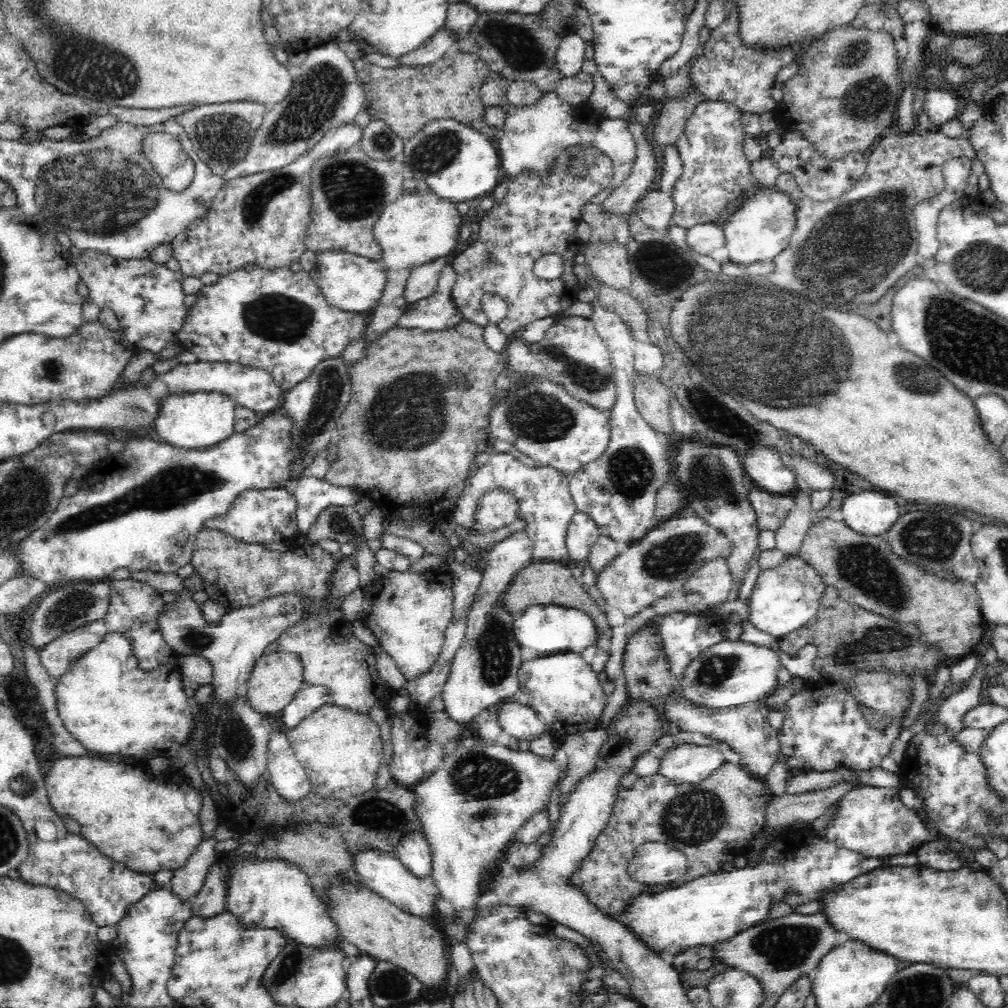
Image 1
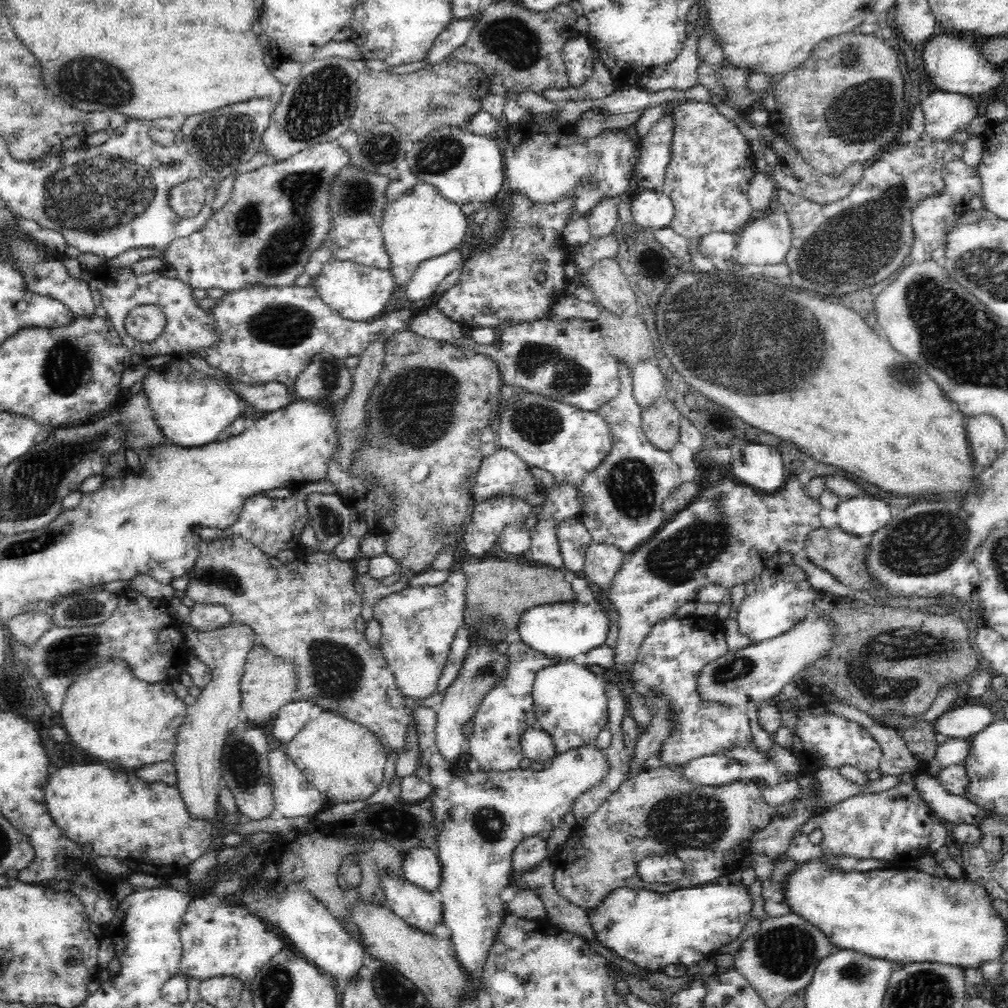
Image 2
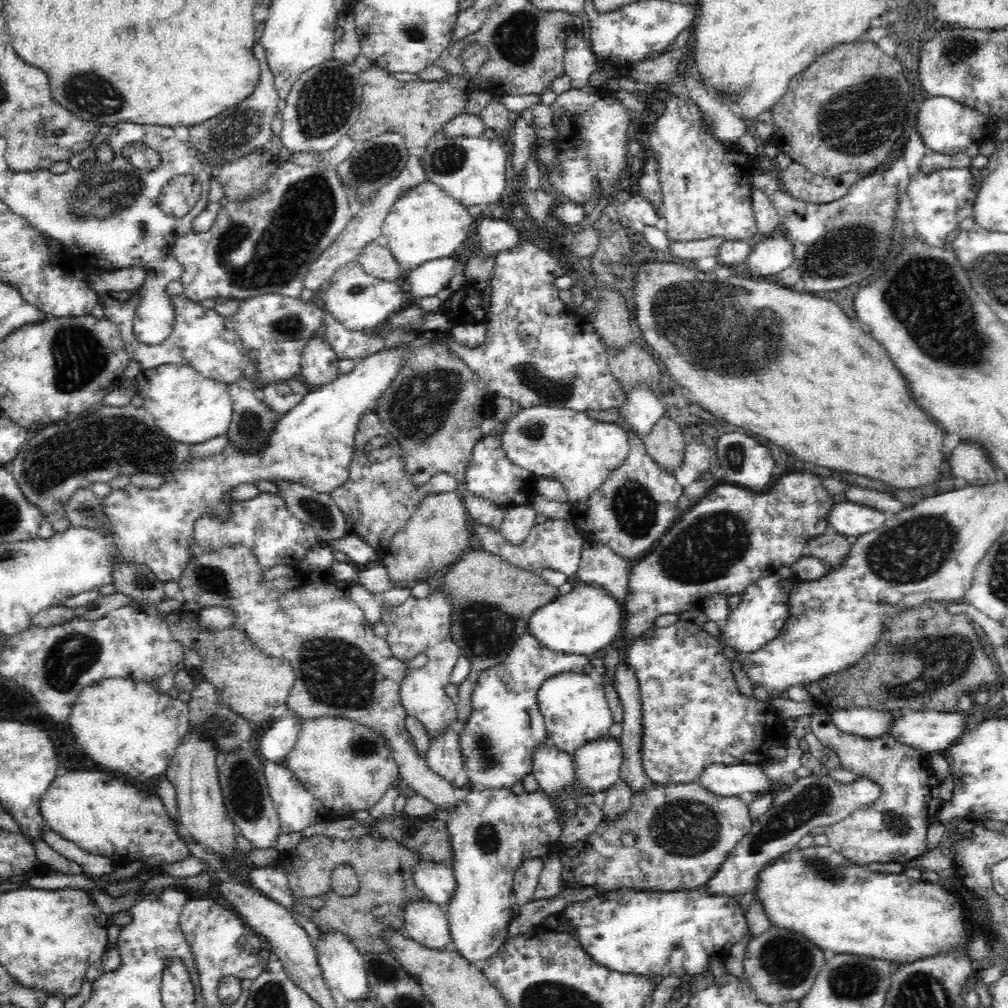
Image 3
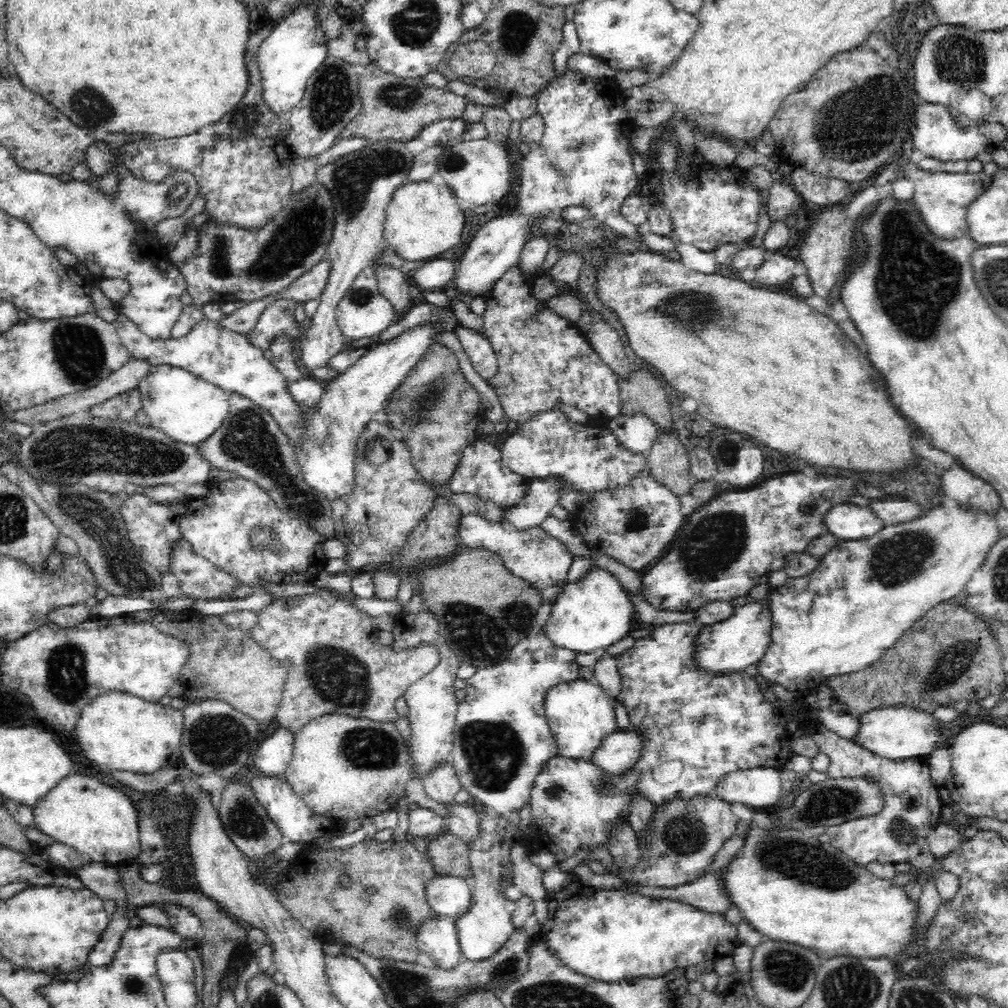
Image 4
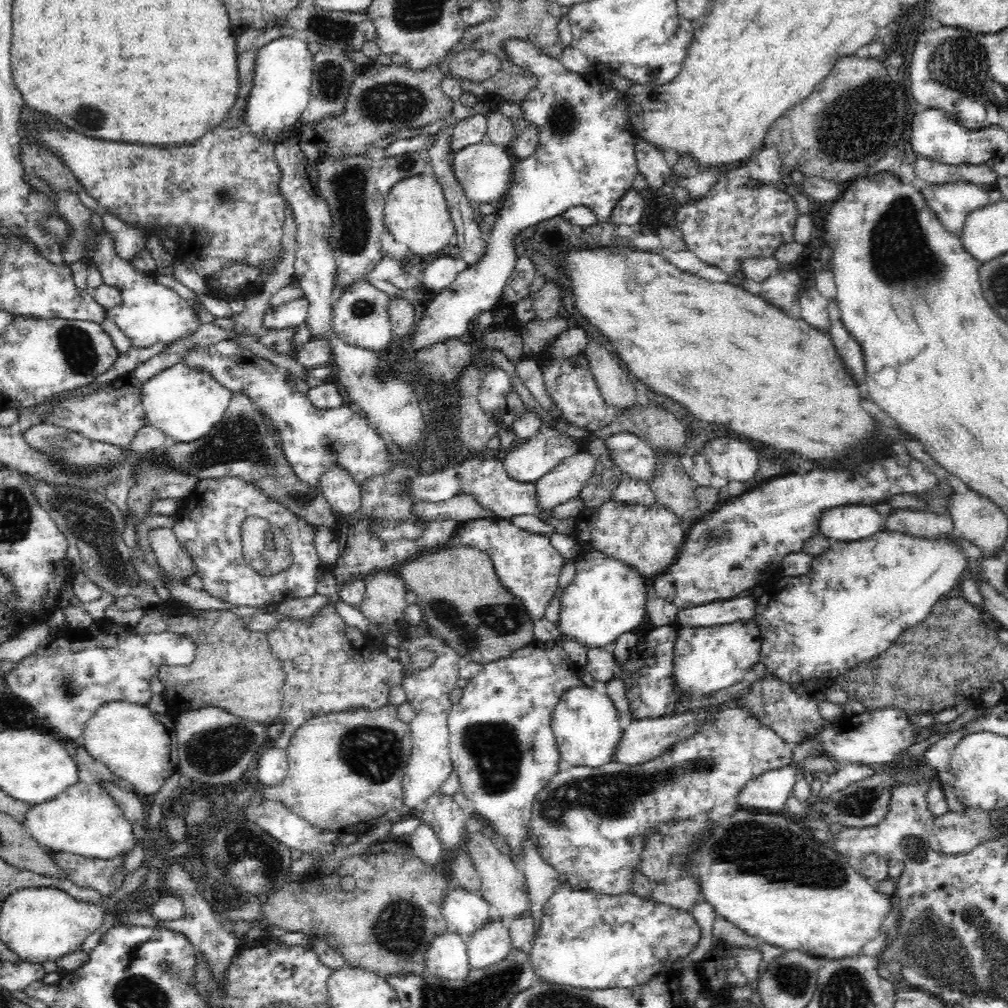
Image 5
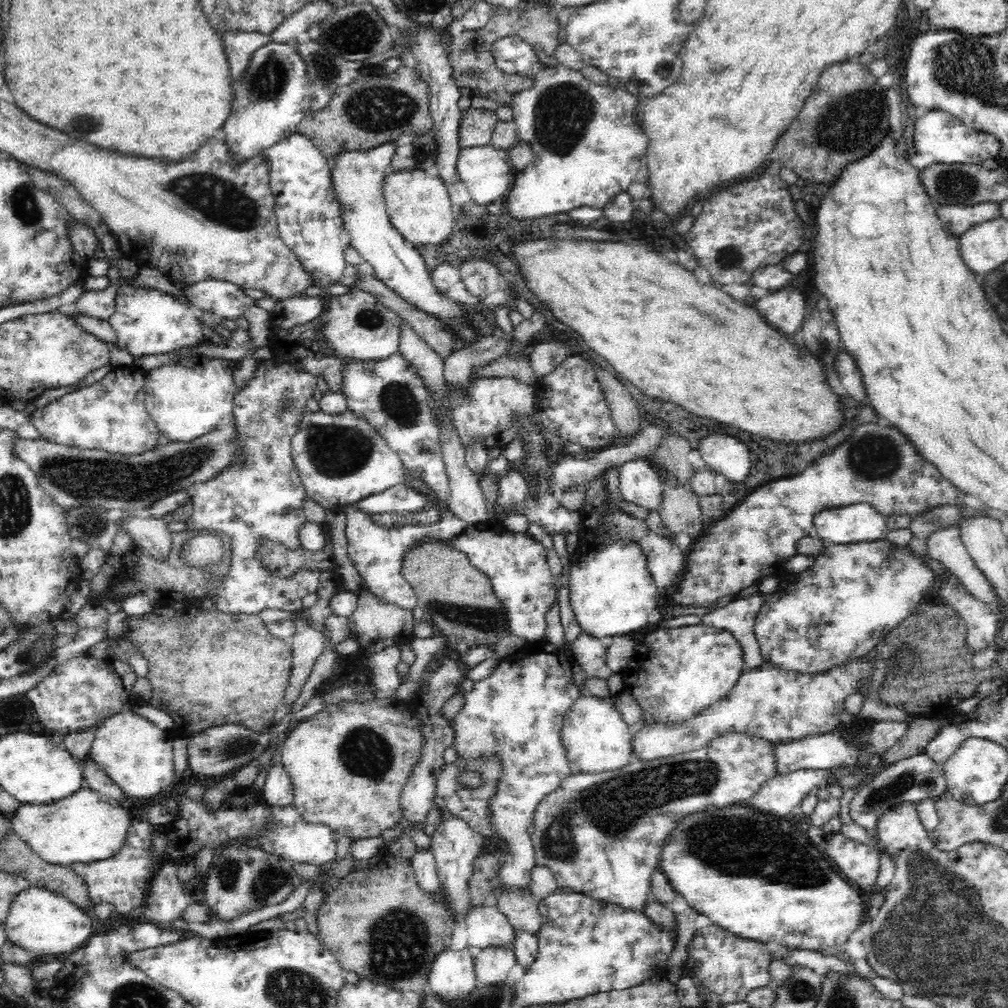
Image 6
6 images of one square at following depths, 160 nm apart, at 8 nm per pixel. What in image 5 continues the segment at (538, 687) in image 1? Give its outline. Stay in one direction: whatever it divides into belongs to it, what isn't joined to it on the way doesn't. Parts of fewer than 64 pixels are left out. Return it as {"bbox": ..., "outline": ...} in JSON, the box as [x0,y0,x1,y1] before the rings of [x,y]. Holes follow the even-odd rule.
{"bbox":[551,684,624,768],"outline":[[[582,684],[566,690],[556,702],[556,708],[552,712],[551,727],[560,750],[560,768],[570,766],[597,768],[613,762],[620,736],[624,732],[620,726],[620,714],[614,701],[599,685]]]}

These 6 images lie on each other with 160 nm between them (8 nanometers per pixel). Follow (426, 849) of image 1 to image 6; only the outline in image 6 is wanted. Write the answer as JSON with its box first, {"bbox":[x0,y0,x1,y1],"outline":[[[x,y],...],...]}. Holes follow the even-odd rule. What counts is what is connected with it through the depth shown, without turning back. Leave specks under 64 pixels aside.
{"bbox":[466,906,515,946],"outline":[[[470,906],[466,930],[470,946],[513,946],[515,928],[497,906]]]}

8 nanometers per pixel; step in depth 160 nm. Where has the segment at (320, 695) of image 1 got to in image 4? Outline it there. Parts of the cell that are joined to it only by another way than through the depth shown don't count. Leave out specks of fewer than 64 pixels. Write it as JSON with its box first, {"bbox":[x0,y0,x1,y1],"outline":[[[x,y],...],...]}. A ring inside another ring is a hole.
{"bbox":[254,726,294,776],"outline":[[[283,726],[265,738],[254,754],[260,775],[279,776],[288,769],[293,756],[294,734]]]}

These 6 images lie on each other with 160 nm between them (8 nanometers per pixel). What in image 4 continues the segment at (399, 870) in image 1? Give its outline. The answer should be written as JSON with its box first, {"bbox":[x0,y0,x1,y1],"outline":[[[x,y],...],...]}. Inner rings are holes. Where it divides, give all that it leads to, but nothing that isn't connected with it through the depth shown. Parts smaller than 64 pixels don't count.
{"bbox":[416,918,463,970],"outline":[[[424,918],[416,932],[418,952],[428,954],[436,967],[452,970],[463,961],[456,923],[452,918]]]}

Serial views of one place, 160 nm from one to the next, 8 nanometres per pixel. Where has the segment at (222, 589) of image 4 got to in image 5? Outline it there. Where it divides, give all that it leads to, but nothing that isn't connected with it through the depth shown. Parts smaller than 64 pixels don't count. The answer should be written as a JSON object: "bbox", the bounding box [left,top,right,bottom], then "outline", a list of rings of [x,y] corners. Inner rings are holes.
{"bbox":[147,527,196,578],"outline":[[[156,527],[149,530],[147,537],[162,569],[182,578],[196,574],[192,568],[192,557],[184,551],[173,529]]]}

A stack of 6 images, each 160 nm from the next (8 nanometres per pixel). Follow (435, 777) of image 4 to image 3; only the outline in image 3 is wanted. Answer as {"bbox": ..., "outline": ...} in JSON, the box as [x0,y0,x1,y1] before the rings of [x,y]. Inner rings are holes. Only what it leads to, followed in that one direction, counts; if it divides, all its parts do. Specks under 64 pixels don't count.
{"bbox":[425,723,464,782],"outline":[[[457,723],[446,726],[432,738],[430,748],[425,755],[426,763],[438,777],[454,782],[463,770],[464,756],[460,751],[460,727]]]}

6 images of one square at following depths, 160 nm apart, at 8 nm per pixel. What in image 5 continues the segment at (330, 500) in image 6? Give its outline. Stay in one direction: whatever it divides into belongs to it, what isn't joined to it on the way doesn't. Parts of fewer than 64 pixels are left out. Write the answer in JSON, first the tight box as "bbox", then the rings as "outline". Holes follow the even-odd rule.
{"bbox":[180,339,394,489],"outline":[[[223,339],[210,347],[193,347],[190,350],[186,350],[180,356],[180,363],[184,363],[184,365],[188,365],[200,372],[208,373],[208,376],[214,377],[220,385],[233,393],[246,393],[255,407],[264,413],[263,416],[267,423],[276,429],[280,446],[282,446],[287,461],[291,463],[292,468],[295,470],[296,476],[300,480],[307,482],[312,488],[319,489],[317,483],[320,482],[321,471],[326,466],[332,466],[336,462],[339,463],[339,466],[343,466],[349,471],[349,474],[355,479],[355,483],[359,487],[362,486],[362,482],[366,478],[386,474],[388,470],[394,468],[394,461],[390,459],[388,447],[375,431],[375,427],[369,419],[349,406],[327,410],[316,409],[296,387],[287,383],[286,373],[284,371],[279,372],[278,366],[270,363],[267,359],[256,357],[250,350],[245,350],[238,346],[233,340]]]}

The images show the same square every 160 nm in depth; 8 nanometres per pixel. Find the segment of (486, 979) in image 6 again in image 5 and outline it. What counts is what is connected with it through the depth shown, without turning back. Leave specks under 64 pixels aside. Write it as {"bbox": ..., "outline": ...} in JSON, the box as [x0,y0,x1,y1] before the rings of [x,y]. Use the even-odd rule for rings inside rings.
{"bbox":[464,918,512,970],"outline":[[[498,918],[484,922],[464,940],[470,969],[482,970],[492,964],[498,964],[512,950],[510,931]]]}

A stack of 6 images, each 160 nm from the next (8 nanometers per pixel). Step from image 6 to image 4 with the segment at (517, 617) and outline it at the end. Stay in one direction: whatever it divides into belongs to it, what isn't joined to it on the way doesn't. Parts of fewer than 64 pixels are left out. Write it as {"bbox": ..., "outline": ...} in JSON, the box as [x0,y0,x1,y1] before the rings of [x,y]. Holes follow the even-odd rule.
{"bbox":[459,514,575,590],"outline":[[[466,514],[460,520],[459,537],[461,547],[483,549],[499,554],[506,568],[518,578],[524,579],[529,586],[544,590],[548,586],[564,583],[575,556],[568,551],[568,544],[545,532],[540,526],[518,530],[510,521],[502,517],[500,522],[492,522],[478,514]]]}

